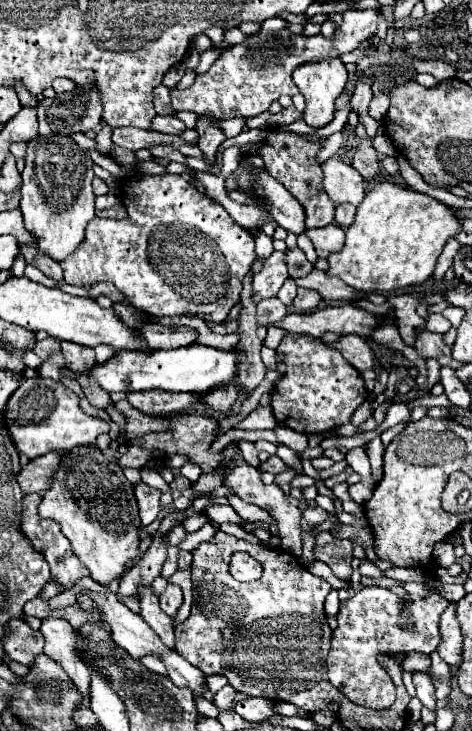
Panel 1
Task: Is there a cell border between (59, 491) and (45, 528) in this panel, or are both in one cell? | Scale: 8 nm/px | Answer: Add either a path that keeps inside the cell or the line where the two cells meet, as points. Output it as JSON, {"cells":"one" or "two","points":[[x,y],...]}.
{"cells":"two","points":[[41,493],[41,502],[38,506],[39,515],[44,518],[51,518],[60,524],[62,534],[70,541],[74,554],[85,566]]}

